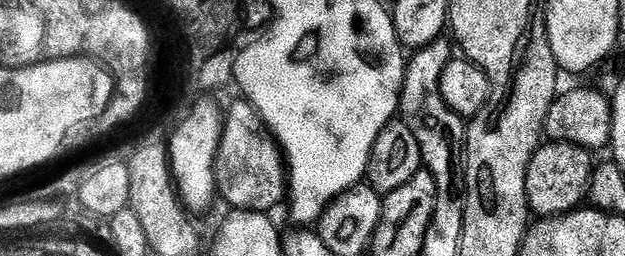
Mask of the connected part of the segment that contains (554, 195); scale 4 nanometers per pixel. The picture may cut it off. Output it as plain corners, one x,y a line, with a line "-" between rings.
548,142
540,146
526,167
527,205
539,217
569,215
582,208
593,184
592,152
571,143

